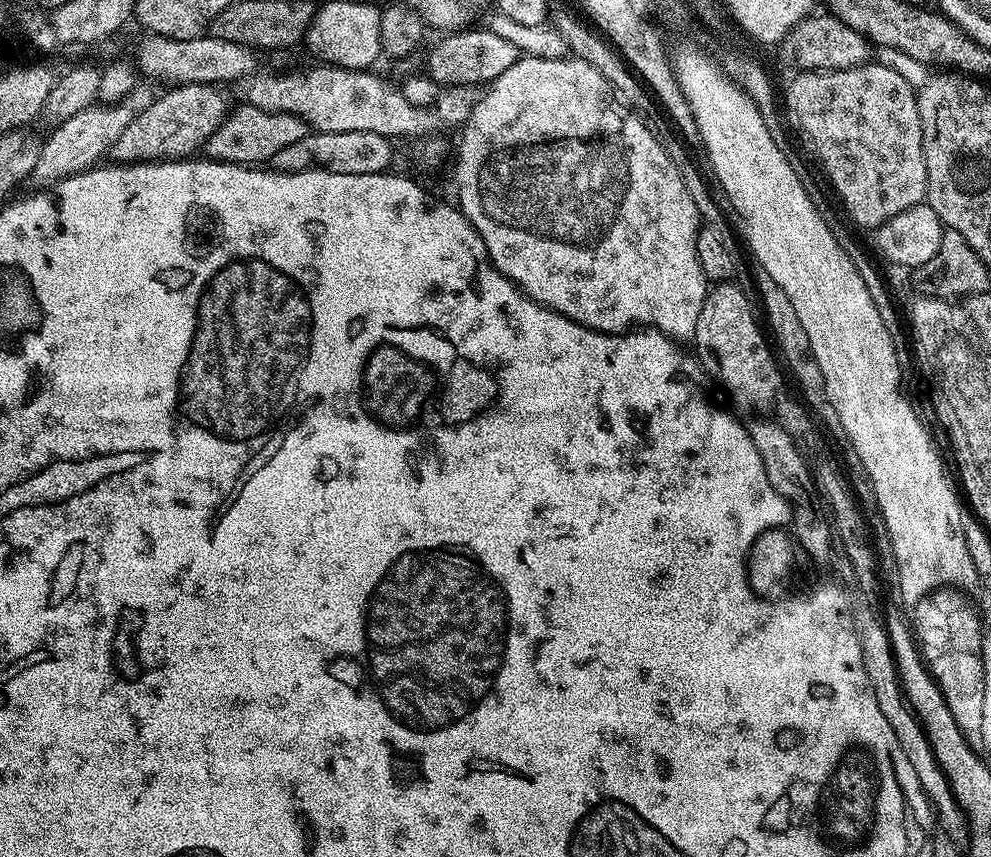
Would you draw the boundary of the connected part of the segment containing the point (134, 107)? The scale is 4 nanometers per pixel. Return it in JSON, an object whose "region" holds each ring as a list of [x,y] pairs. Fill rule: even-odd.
{"region":[[[136,86],[128,96],[117,104],[101,104],[96,102],[91,108],[74,114],[74,118],[66,118],[55,125],[56,128],[44,142],[39,145],[37,164],[34,166],[30,180],[36,186],[51,186],[58,180],[65,180],[87,168],[99,165],[105,159],[113,142],[120,137],[122,130],[130,126],[130,122],[154,99],[154,92],[142,86]]]}

